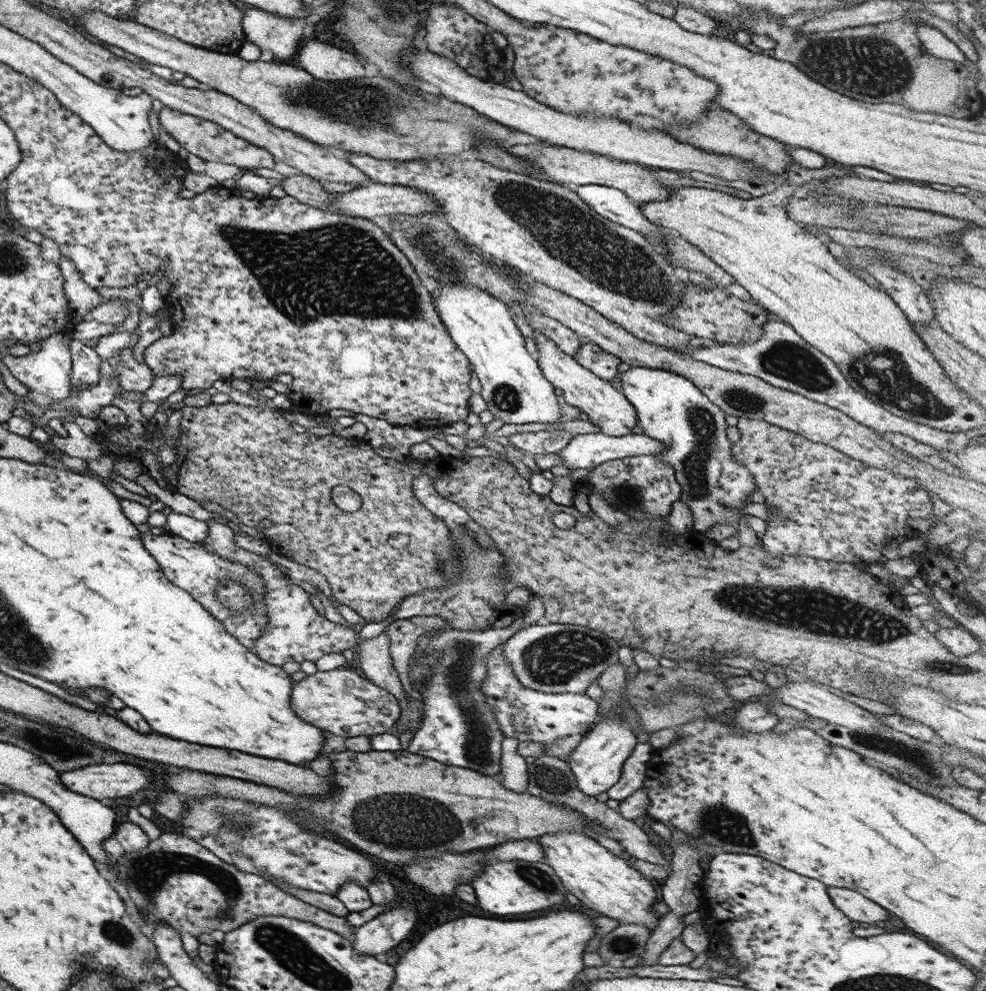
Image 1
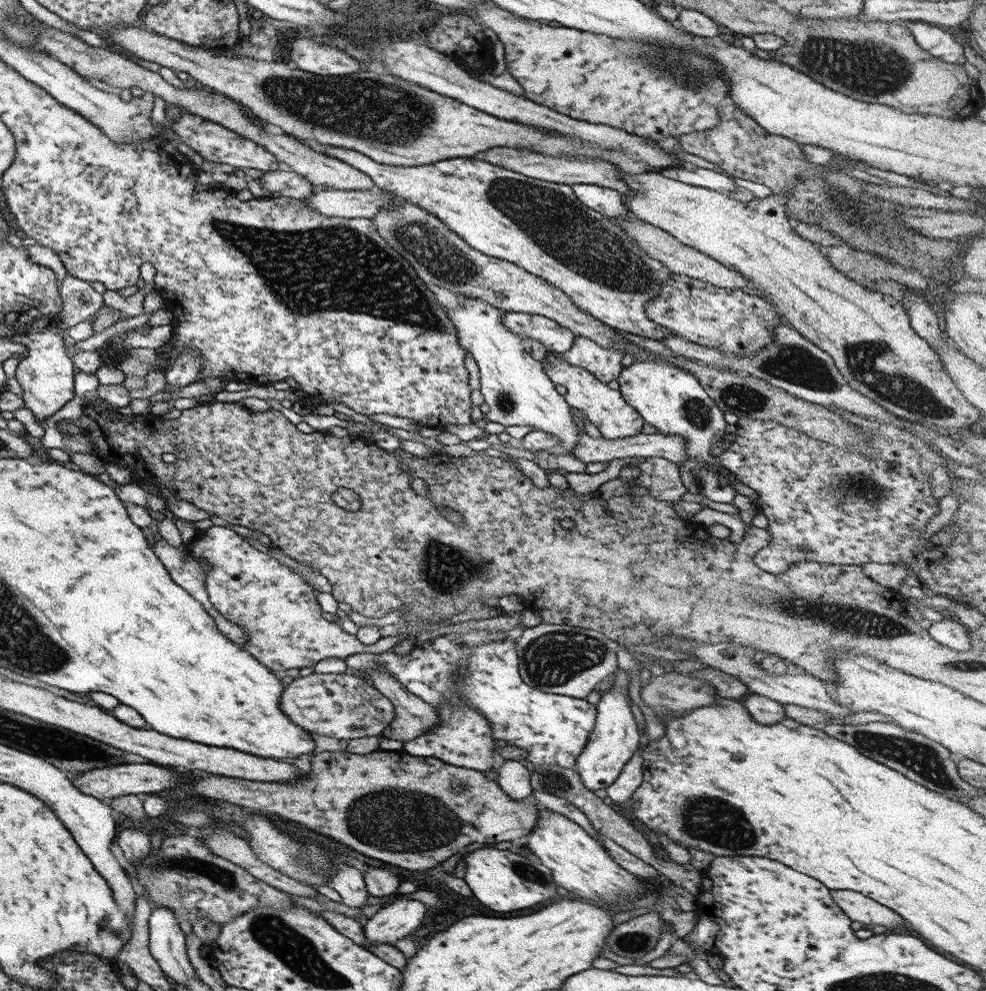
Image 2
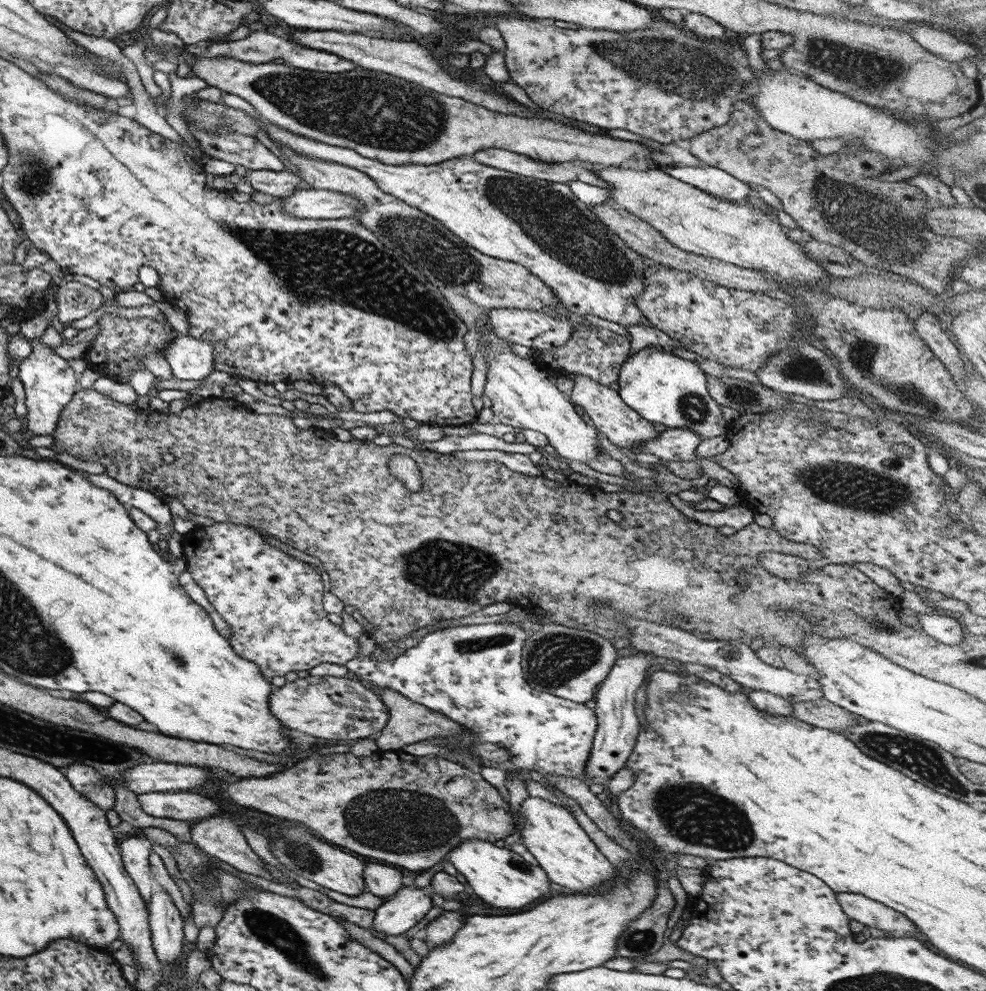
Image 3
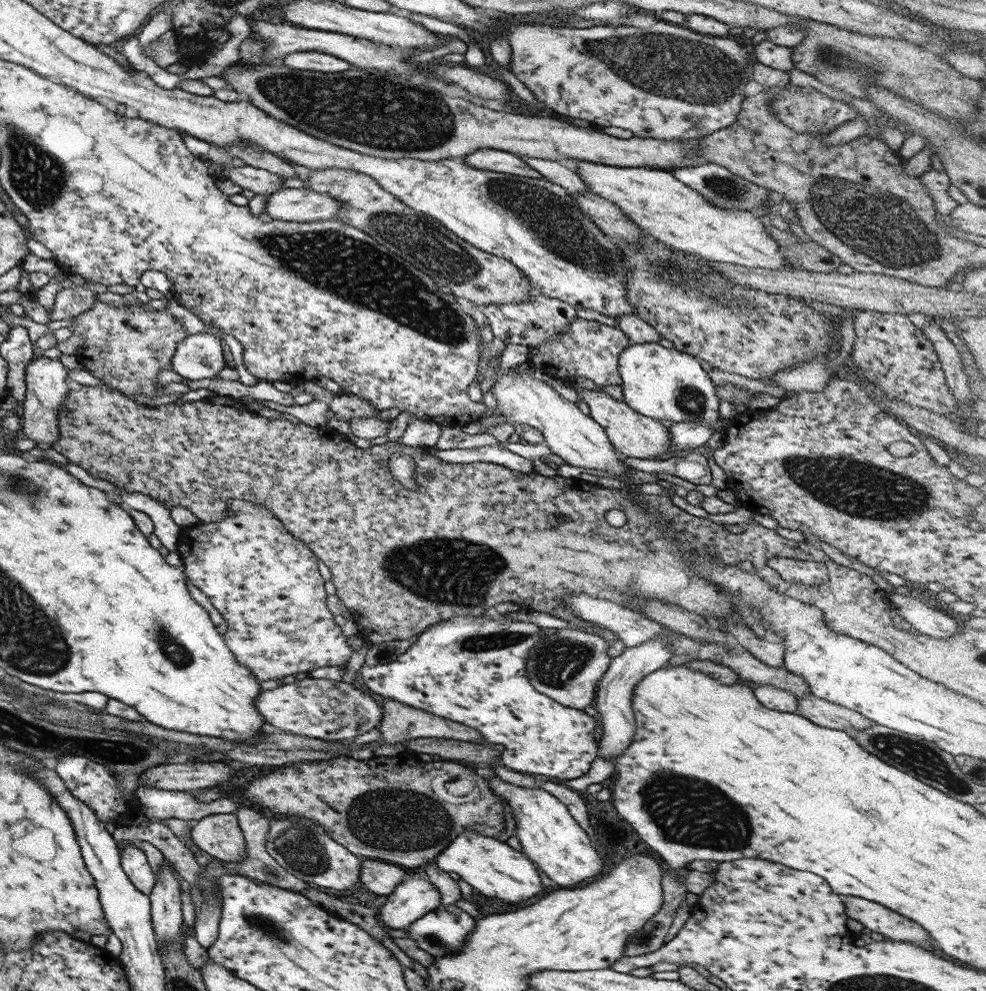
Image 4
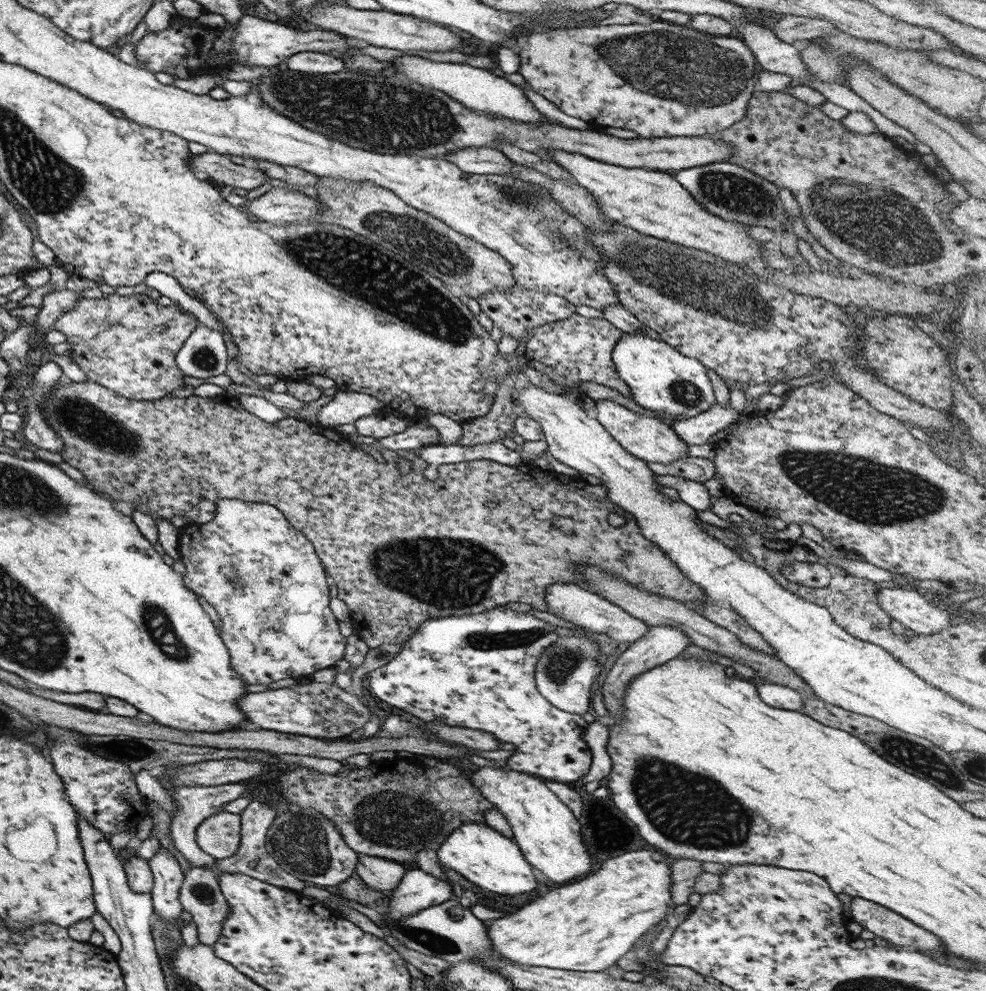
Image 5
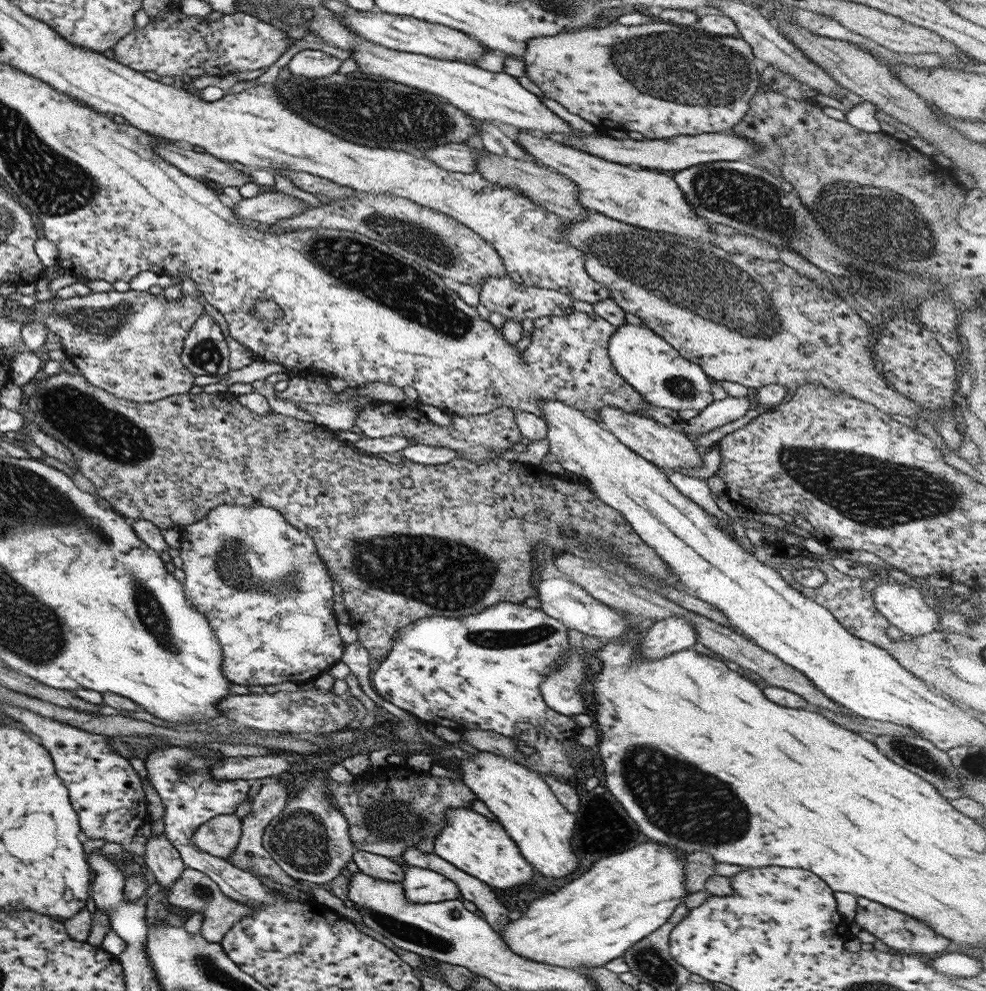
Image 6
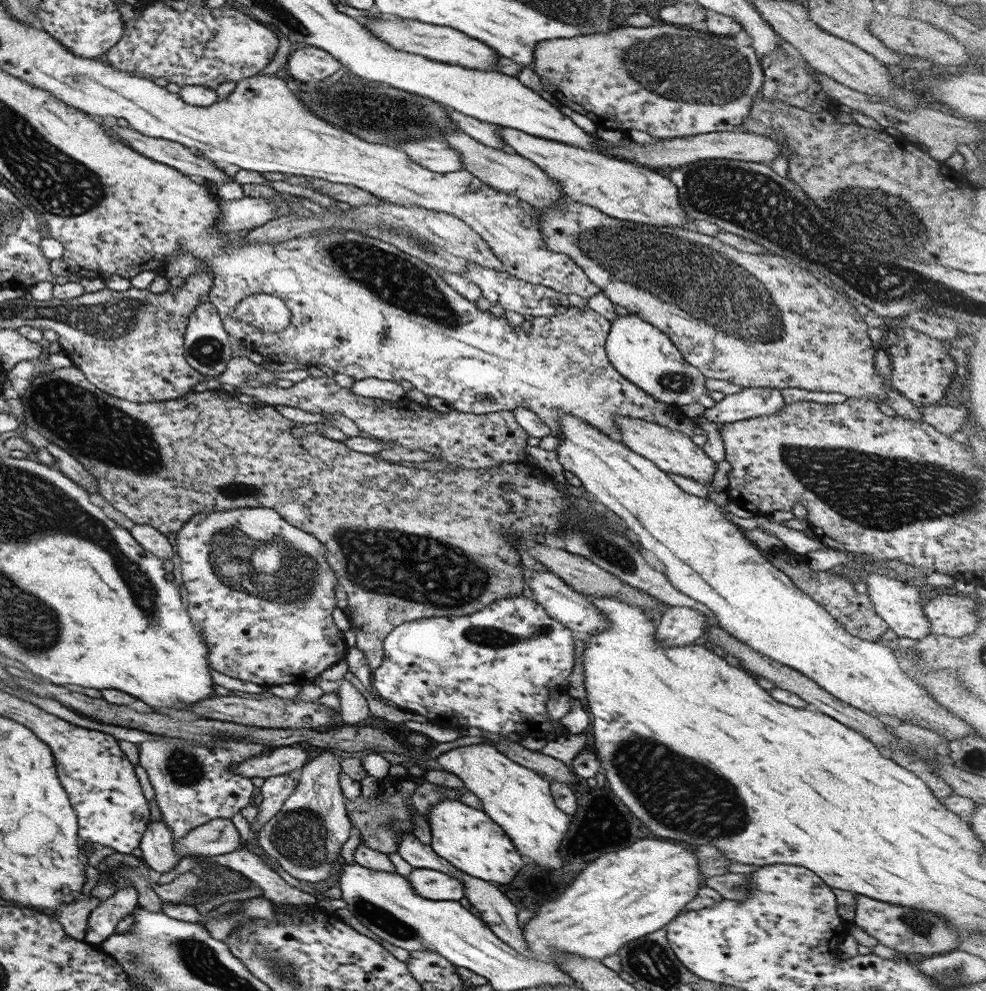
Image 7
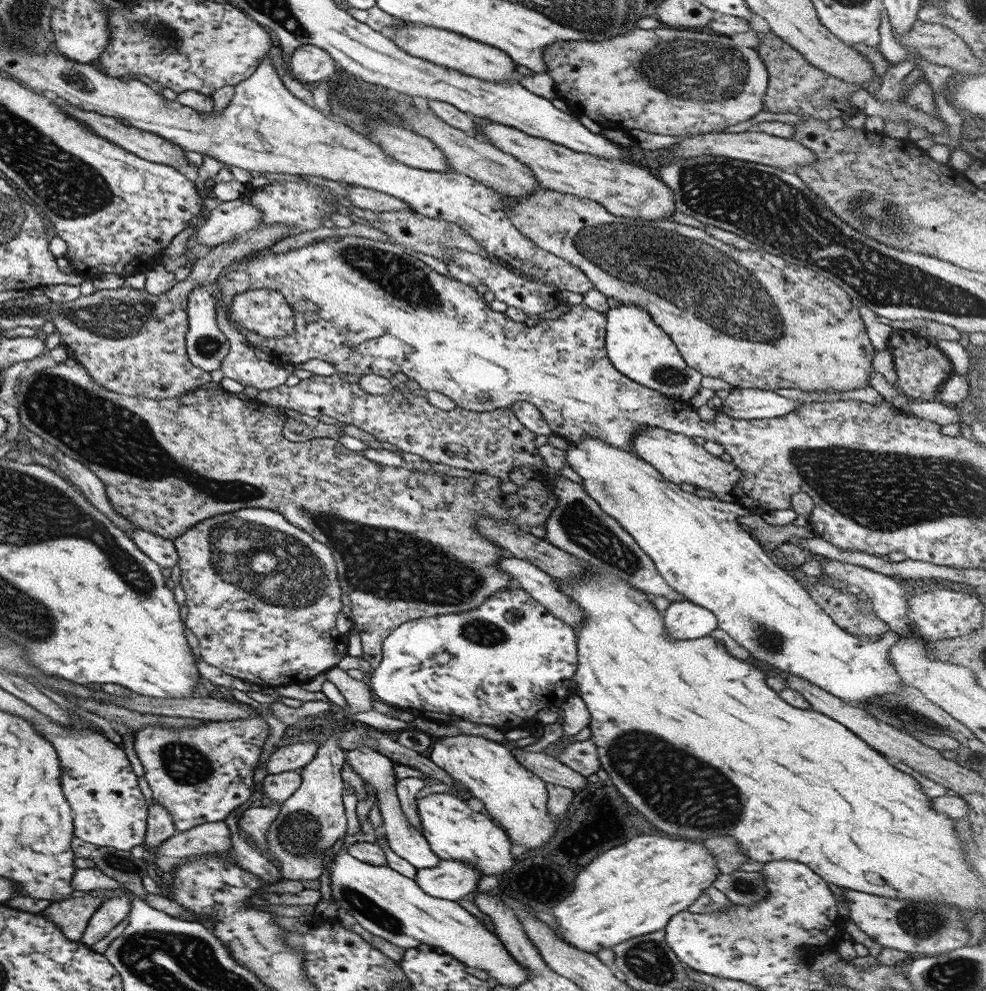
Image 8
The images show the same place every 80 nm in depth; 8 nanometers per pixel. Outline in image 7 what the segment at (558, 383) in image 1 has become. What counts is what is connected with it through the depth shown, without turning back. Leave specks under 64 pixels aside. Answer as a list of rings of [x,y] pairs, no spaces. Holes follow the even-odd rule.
[[[616,416],[614,419],[619,432],[619,441],[625,444],[629,450],[649,459],[668,476],[678,475],[683,478],[694,479],[701,485],[710,485],[717,465],[686,434],[639,418]]]

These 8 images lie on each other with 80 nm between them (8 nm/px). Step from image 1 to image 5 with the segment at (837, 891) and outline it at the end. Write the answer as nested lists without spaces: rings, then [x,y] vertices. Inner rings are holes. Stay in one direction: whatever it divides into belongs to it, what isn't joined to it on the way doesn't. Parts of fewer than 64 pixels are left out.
[[[852,897],[849,914],[850,920],[871,931],[874,936],[886,940],[890,945],[911,950],[935,950],[941,944],[937,936],[915,926],[907,918],[901,918],[899,914],[864,898]]]

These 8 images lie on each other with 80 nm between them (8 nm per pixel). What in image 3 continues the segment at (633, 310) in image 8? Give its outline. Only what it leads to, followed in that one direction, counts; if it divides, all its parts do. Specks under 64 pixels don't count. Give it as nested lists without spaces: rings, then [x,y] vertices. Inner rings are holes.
[[[643,347],[632,355],[627,354],[624,362],[620,364],[617,384],[619,398],[646,421],[663,424],[667,428],[692,430],[698,434],[700,442],[727,434],[728,424],[721,419],[720,406],[711,398],[707,390],[706,374],[693,361],[656,350],[655,347]]]

